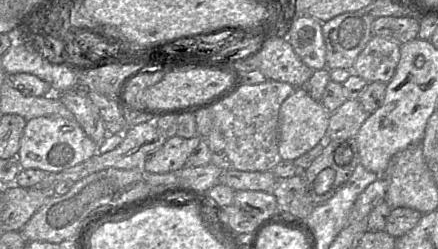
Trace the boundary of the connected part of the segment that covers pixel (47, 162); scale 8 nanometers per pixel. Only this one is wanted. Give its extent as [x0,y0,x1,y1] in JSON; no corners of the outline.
[17,117,98,173]

